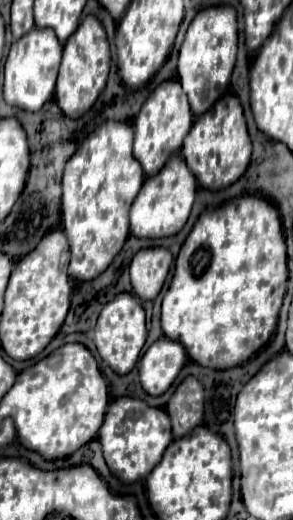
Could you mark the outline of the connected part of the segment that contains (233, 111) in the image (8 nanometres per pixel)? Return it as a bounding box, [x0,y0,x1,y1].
[182,93,252,189]

